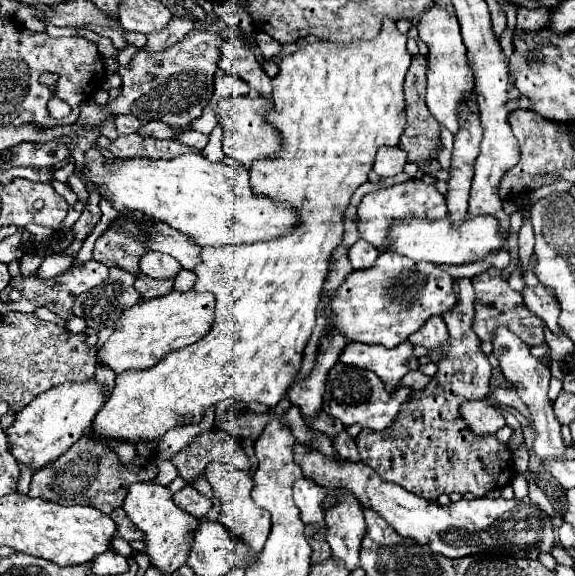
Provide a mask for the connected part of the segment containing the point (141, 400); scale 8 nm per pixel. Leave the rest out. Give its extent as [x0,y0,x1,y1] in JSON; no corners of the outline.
[87,18,411,448]

